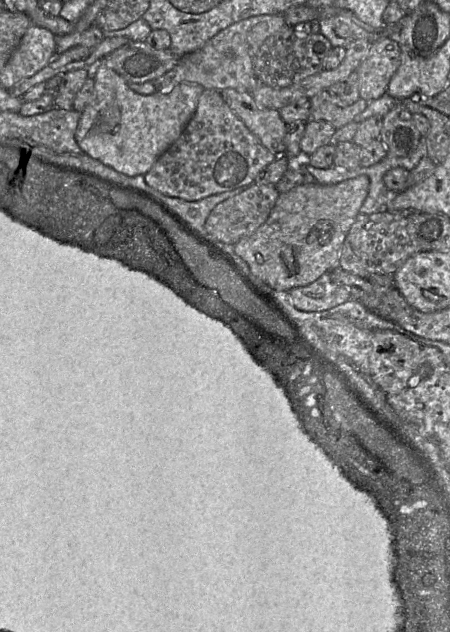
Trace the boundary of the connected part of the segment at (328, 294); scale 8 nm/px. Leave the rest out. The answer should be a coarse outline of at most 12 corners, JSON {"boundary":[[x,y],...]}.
{"boundary":[[330,272],[291,289],[297,309],[328,310],[352,299]]}

